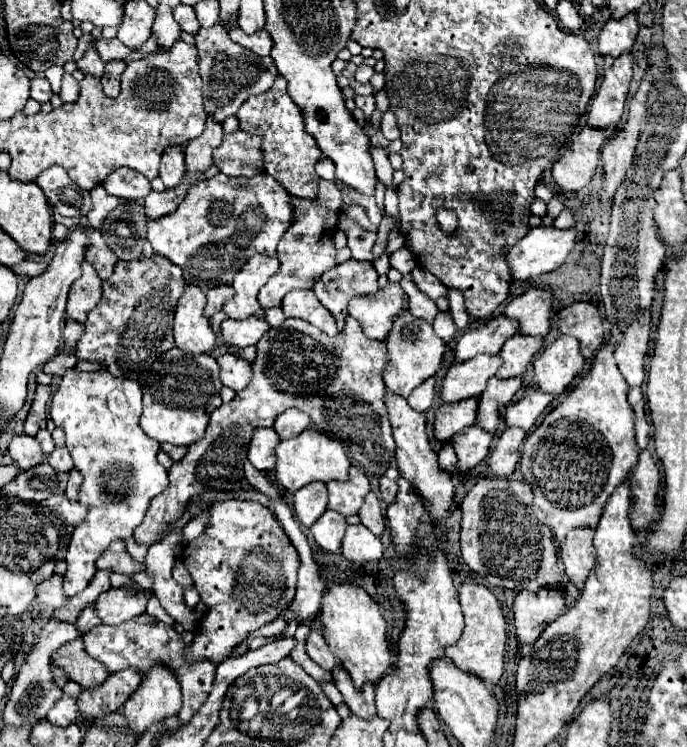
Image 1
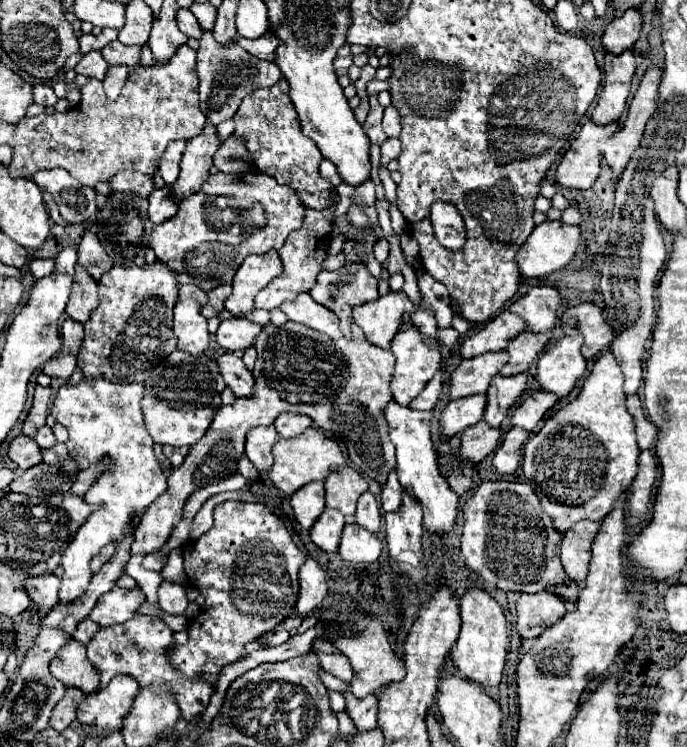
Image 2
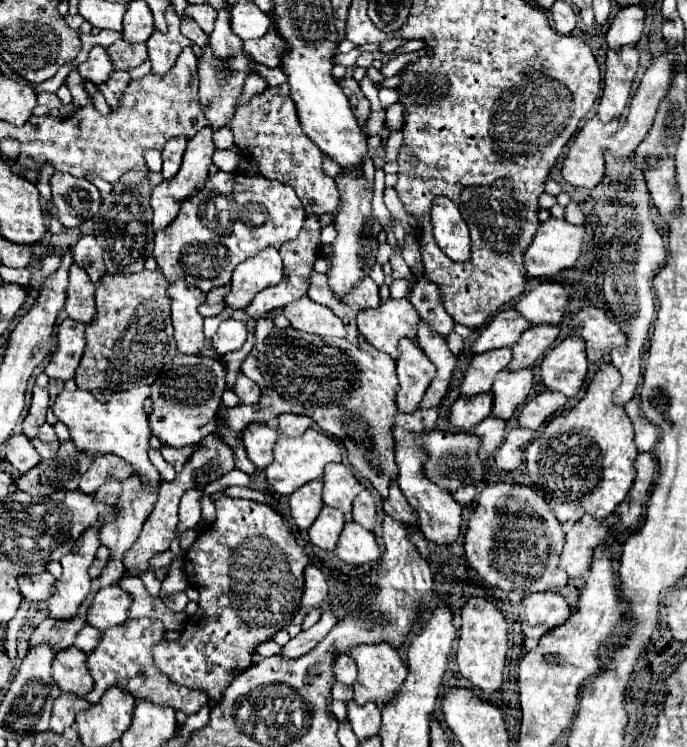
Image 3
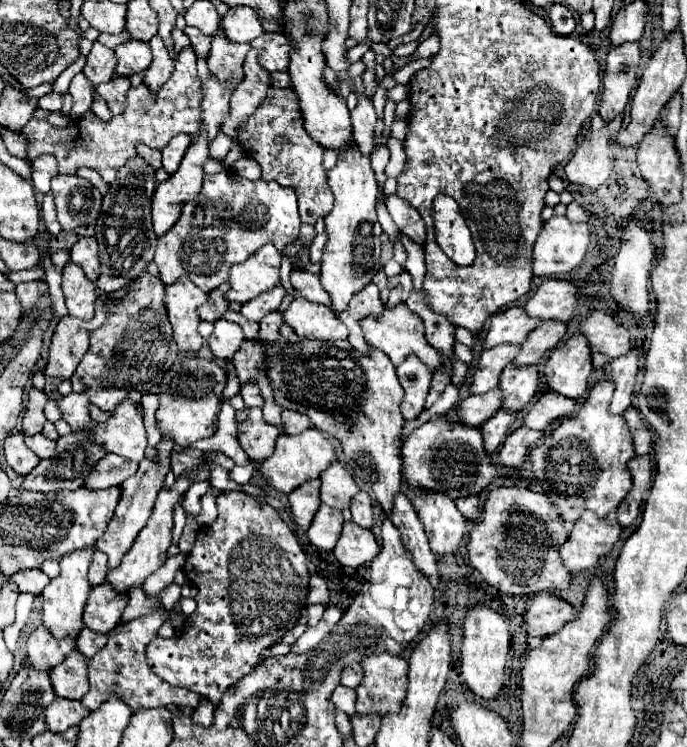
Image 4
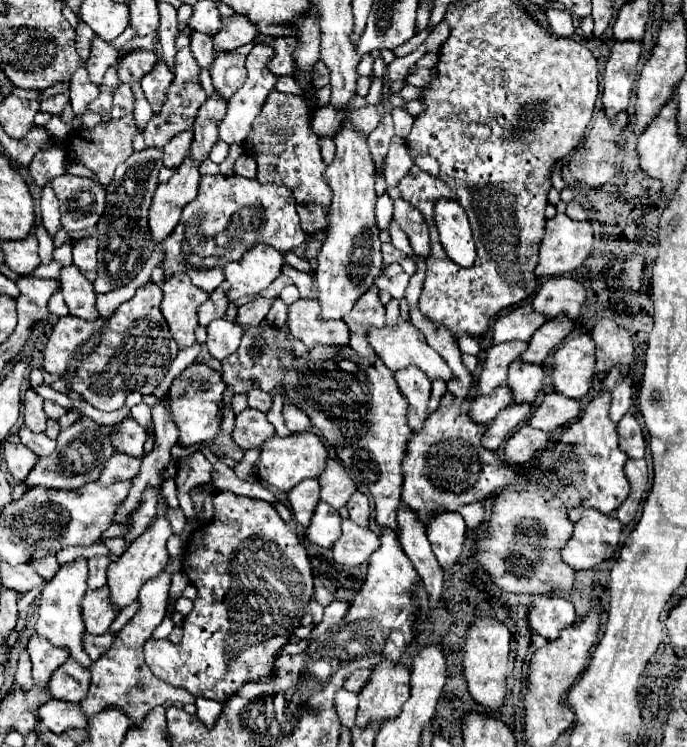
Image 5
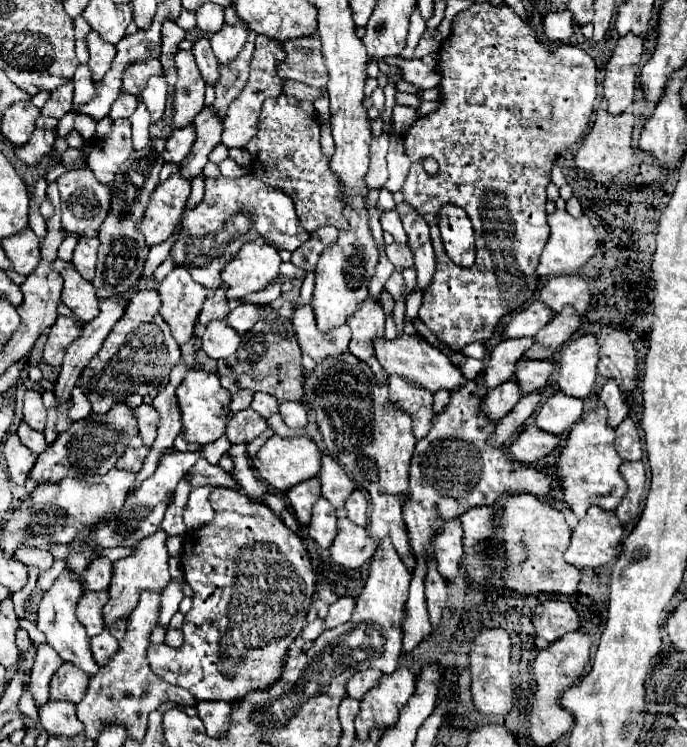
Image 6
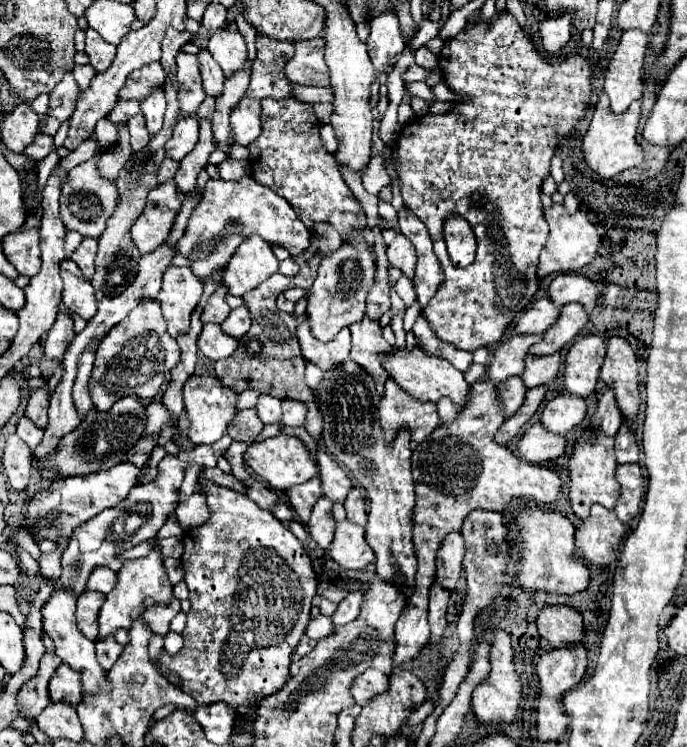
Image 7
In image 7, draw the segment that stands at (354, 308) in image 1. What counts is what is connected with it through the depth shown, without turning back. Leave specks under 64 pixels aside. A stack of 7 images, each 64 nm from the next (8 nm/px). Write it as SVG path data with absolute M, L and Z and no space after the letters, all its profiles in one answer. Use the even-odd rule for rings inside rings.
M392 348L392 352L386 354L386 358L384 358L384 366L386 366L386 372L390 374L390 378L394 382L398 382L398 386L404 388L418 402L436 404L440 398L450 398L452 404L456 406L456 410L462 410L466 406L466 400L470 394L470 384L464 380L462 372L454 370L454 366L450 366L450 362L442 362L442 358L430 358L422 350L398 352L396 348Z

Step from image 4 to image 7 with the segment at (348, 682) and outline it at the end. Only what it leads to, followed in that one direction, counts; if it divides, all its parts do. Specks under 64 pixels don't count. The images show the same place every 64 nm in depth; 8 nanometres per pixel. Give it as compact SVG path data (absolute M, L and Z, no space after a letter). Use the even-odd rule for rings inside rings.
M366 670L362 676L358 676L354 680L352 686L352 696L356 700L356 704L364 706L368 704L374 696L384 694L388 690L388 676L378 672L378 670Z

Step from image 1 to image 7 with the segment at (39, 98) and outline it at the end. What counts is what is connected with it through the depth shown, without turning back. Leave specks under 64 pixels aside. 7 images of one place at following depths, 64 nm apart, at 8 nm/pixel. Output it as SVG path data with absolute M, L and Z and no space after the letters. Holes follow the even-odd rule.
M66 72L64 78L58 82L58 86L50 92L50 108L48 116L58 118L60 122L68 120L76 108L76 98L78 98L78 84L72 76L72 72Z

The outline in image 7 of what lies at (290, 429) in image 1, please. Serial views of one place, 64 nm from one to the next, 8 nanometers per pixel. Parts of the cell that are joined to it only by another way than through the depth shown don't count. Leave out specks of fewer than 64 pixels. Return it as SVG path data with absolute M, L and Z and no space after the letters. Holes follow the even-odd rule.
M284 400L282 402L282 408L284 408L282 424L286 424L286 426L302 426L304 424L306 404L296 402L296 400Z

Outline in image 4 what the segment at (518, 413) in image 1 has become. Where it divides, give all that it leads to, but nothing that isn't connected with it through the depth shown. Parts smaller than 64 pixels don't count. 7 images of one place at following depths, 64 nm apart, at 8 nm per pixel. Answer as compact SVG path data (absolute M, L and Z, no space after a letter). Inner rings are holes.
M554 390L544 392L524 416L524 424L532 430L546 430L550 424L572 416L576 410L576 400L570 400Z

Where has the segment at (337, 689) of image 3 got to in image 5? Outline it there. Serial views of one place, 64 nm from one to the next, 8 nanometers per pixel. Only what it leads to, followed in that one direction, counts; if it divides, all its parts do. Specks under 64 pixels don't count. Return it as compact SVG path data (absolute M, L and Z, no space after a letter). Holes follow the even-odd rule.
M340 690L336 694L336 710L340 716L340 722L352 730L354 728L354 718L356 718L356 708L358 708L358 696L350 694L348 690Z

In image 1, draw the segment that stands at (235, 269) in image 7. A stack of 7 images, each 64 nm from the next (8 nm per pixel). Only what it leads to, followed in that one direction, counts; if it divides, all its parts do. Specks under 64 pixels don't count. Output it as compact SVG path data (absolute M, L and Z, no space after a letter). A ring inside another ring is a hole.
M254 254L234 276L234 296L224 304L224 312L228 318L248 318L258 310L258 290L268 282L272 274L276 274L280 262L276 256Z

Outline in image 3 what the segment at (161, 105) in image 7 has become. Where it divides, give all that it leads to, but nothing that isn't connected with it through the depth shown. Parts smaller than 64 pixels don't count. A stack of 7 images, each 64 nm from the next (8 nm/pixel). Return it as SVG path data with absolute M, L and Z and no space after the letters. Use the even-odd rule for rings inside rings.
M170 6L170 10L166 12L166 20L170 22L168 34L154 32L146 42L150 52L152 72L158 76L164 76L176 64L176 58L180 56L182 48L192 46L192 42L180 32L180 18L176 16L174 6Z

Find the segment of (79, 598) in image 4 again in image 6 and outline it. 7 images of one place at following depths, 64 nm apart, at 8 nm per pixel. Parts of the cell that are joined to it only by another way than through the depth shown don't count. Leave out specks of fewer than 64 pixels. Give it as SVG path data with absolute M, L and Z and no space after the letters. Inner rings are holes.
M64 570L64 574L52 584L52 588L44 592L42 602L38 606L38 620L36 620L36 624L46 634L48 644L60 654L60 658L64 662L72 662L74 666L78 666L80 670L84 670L92 678L94 674L98 674L100 666L96 664L96 660L92 656L90 638L88 638L86 630L82 630L80 622L74 618L74 610L76 610L76 604L78 604L78 598L82 596L82 592L84 592L82 578L78 578L78 576L70 574L68 570Z

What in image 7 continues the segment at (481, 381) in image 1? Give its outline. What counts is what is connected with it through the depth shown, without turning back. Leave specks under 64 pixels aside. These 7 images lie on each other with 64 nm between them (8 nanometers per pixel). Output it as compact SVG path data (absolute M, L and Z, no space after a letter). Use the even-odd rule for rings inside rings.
M516 334L502 342L488 366L488 378L494 382L504 382L510 376L522 374L524 370L524 358L528 354L528 348L542 340L542 334Z

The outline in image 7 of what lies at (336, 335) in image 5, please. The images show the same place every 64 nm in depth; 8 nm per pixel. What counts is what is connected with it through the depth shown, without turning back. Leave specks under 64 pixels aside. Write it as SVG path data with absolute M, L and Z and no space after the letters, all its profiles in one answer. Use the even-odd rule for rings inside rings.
M306 316L300 318L298 324L298 340L302 346L302 356L306 362L316 364L320 370L334 370L336 366L342 366L348 362L350 352L350 330L340 330L336 340L324 344L312 338L310 324L306 322Z

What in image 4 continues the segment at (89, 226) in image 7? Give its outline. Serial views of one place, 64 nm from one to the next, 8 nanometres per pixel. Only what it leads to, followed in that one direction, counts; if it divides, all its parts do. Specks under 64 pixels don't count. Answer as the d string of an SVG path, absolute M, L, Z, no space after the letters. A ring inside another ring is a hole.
M58 174L52 178L52 192L64 230L76 230L78 226L96 222L102 208L102 194L88 180Z

